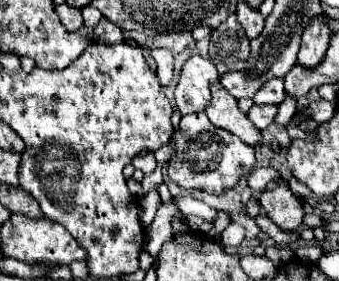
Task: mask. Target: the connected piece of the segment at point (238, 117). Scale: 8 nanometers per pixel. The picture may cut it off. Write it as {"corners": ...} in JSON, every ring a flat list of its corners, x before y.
{"corners":[[214,84,212,102,206,108,206,114,214,126,230,130,252,148,260,146,262,132,250,122,250,118,244,112,238,110,236,98,230,98,230,94,226,94,220,84]]}

